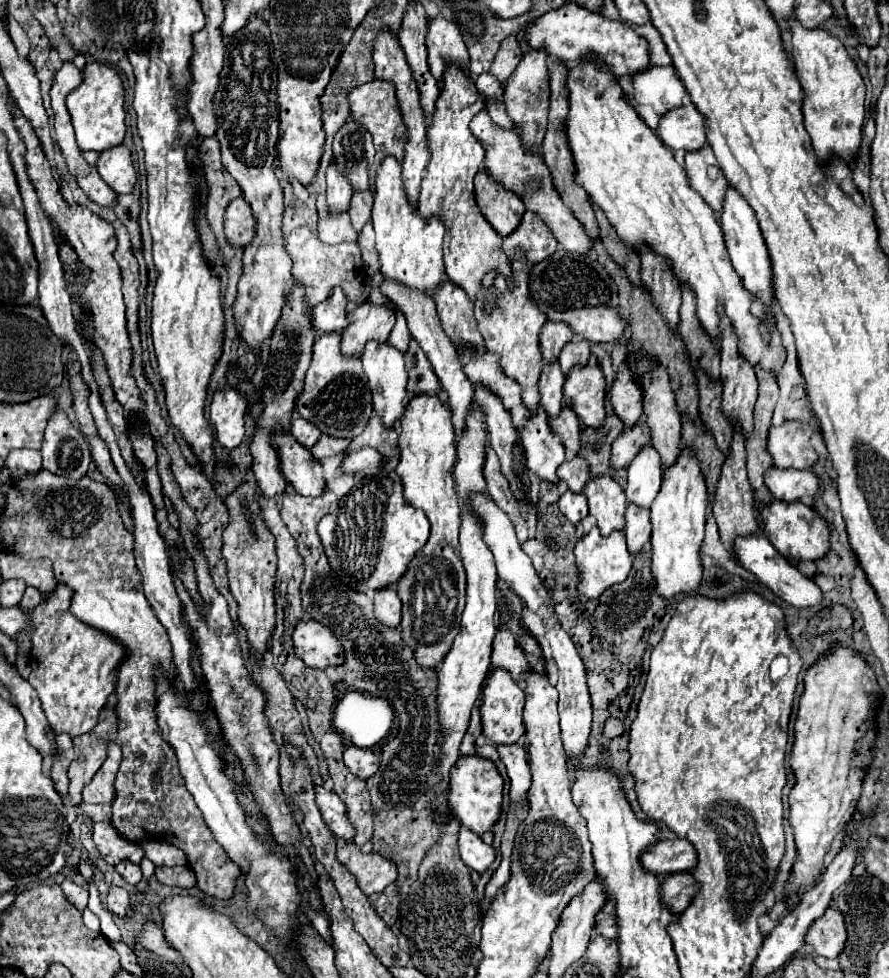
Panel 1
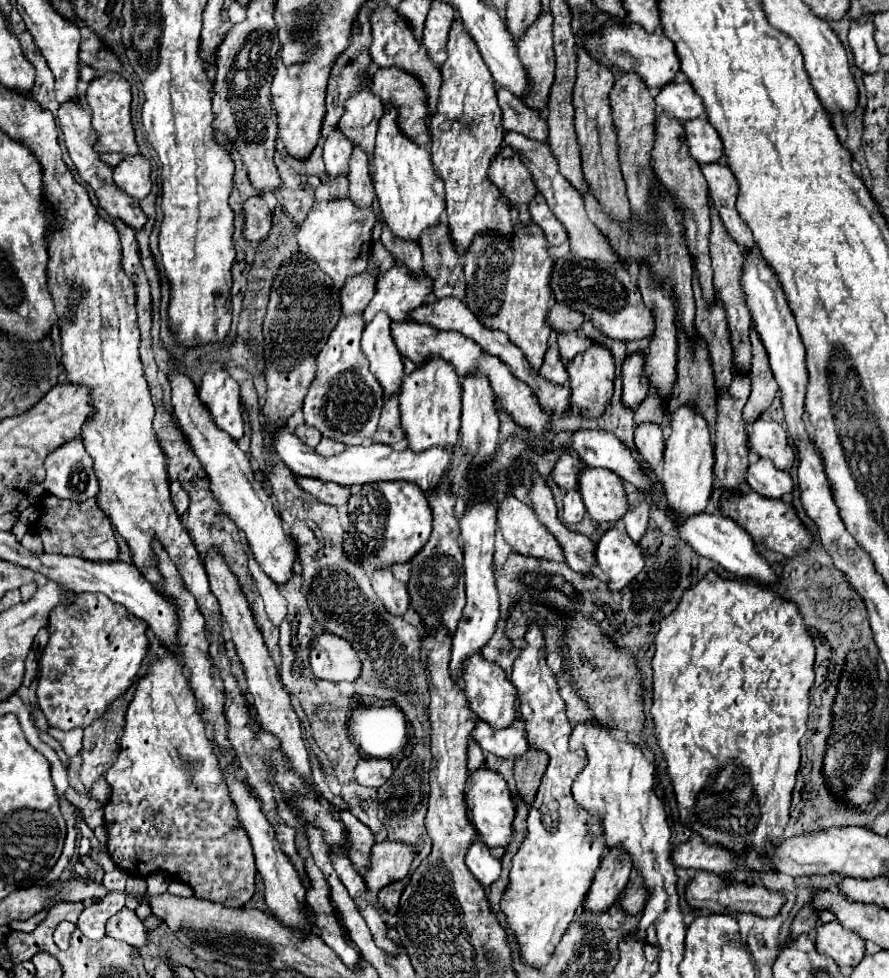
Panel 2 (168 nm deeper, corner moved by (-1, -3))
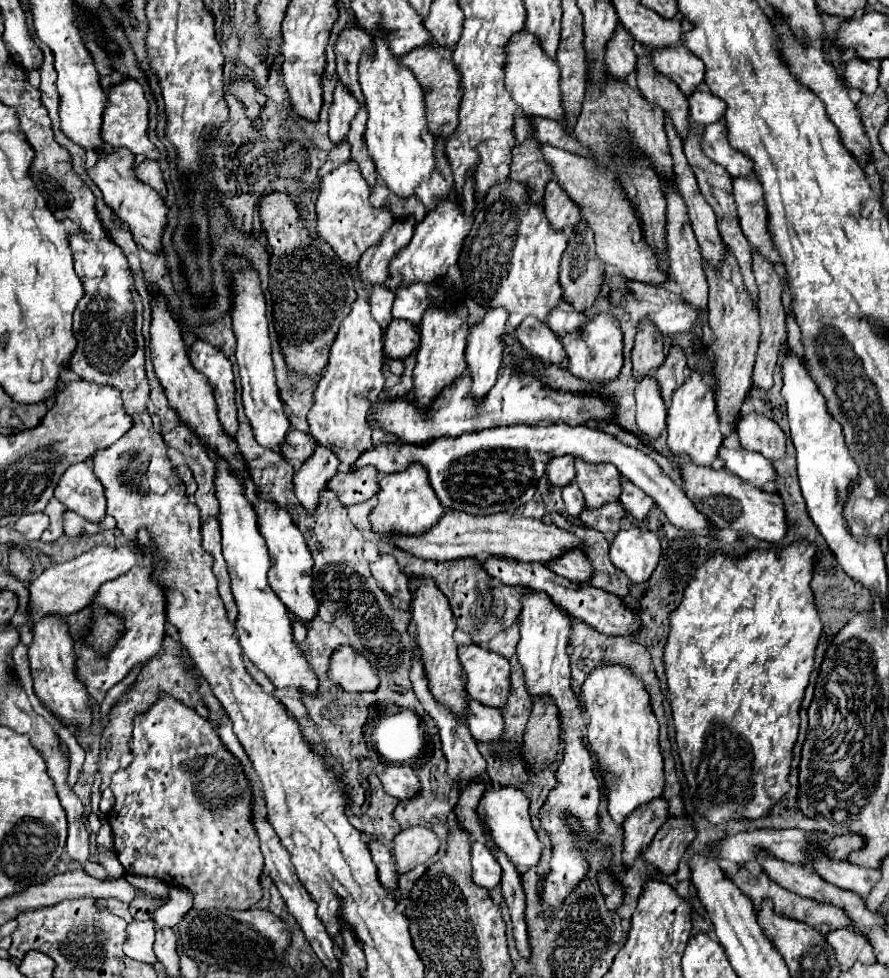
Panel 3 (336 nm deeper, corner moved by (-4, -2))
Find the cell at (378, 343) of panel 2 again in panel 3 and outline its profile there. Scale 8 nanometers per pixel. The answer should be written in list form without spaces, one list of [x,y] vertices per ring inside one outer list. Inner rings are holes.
[[[384,285],[372,287],[372,295],[370,295],[370,307],[372,307],[372,317],[374,321],[386,331],[386,327],[392,321],[392,303],[394,303],[394,295],[390,295],[390,291],[386,291]]]

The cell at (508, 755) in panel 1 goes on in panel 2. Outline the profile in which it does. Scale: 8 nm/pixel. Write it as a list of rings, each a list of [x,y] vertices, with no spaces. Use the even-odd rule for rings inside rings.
[[[477,720],[471,738],[481,746],[481,750],[491,752],[499,758],[515,760],[527,752],[527,738],[519,726],[497,730],[491,728],[487,722]]]

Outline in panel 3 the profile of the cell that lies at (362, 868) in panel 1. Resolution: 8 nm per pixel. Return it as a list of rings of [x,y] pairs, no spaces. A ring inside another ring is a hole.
[[[426,827],[402,829],[394,837],[394,847],[392,847],[396,873],[406,873],[414,869],[418,863],[426,863],[432,855],[436,855],[438,847],[440,841],[434,835],[434,831]]]

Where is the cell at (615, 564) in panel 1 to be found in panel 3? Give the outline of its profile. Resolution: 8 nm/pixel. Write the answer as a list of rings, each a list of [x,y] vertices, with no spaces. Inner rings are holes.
[[[632,527],[616,533],[610,545],[610,561],[632,583],[648,581],[660,559],[660,541],[654,533]]]

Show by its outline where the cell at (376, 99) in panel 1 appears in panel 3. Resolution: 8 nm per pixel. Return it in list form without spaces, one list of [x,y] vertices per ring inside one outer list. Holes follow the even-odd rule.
[[[430,41],[426,47],[418,47],[398,59],[404,67],[410,67],[410,71],[414,73],[424,91],[428,129],[434,137],[446,137],[458,125],[458,71],[454,71],[454,65],[450,63],[450,53],[444,51],[446,49]]]

